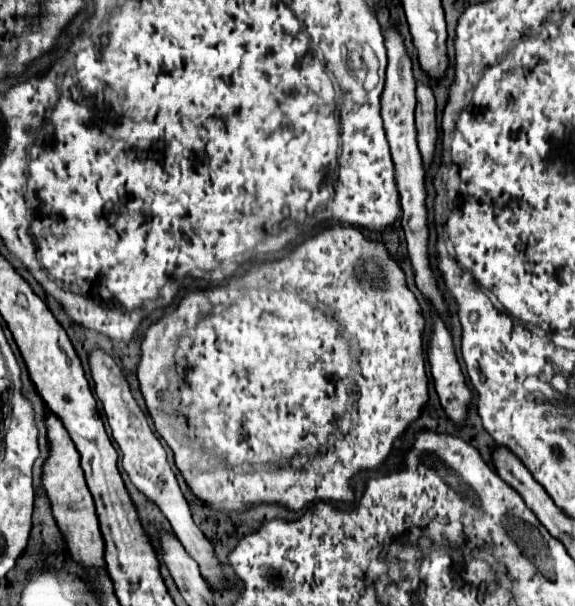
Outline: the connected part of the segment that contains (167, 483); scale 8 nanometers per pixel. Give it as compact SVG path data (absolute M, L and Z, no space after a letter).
M92 350L90 352L90 370L92 370L92 378L96 382L96 394L102 400L108 424L112 428L112 438L116 440L116 444L122 450L122 466L128 472L132 484L144 492L150 500L156 502L156 506L162 510L162 514L168 518L174 534L178 536L178 540L184 544L186 552L198 562L200 570L202 570L202 578L210 584L216 586L218 582L222 582L220 576L220 568L218 568L218 560L214 558L214 550L212 544L204 538L204 534L200 532L200 528L192 522L190 516L190 508L188 502L184 500L180 486L176 482L176 476L166 460L166 450L160 444L160 440L154 436L154 432L150 430L144 412L138 408L136 400L130 394L128 382L122 376L122 370L116 366L116 362L112 360L112 356L104 354L102 350Z

